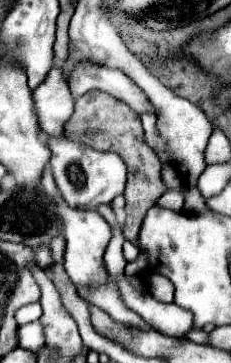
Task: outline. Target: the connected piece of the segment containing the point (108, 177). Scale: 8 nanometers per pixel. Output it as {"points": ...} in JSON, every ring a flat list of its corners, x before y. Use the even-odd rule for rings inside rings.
{"points":[[63,137,61,141,47,141,51,149,51,169,57,181,57,187,73,209,97,209,99,205,111,203,117,195,123,195,127,183,127,171,121,157,115,153,97,153,85,145,77,145]]}

